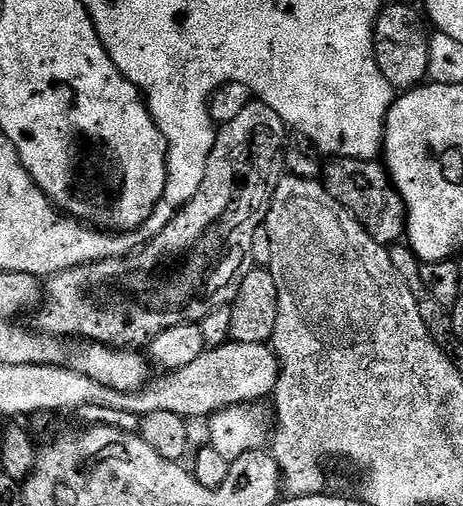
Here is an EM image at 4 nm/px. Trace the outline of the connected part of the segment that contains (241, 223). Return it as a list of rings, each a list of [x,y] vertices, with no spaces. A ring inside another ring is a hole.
[[[256,99],[251,101],[248,107],[244,107],[243,113],[239,114],[238,118],[232,119],[231,123],[221,126],[217,132],[218,138],[215,141],[213,138],[212,144],[209,146],[210,154],[206,164],[204,183],[200,183],[200,191],[196,191],[196,195],[192,195],[189,203],[183,205],[178,210],[176,216],[168,223],[168,227],[164,227],[164,231],[160,231],[154,239],[147,242],[137,252],[131,252],[122,258],[108,258],[103,261],[88,262],[86,265],[77,265],[71,269],[55,273],[53,277],[45,282],[44,300],[37,310],[37,313],[39,313],[38,322],[36,322],[37,328],[41,332],[50,333],[54,337],[81,339],[100,345],[109,345],[116,349],[146,347],[149,346],[152,339],[156,339],[156,335],[160,335],[160,331],[168,331],[168,327],[201,323],[206,317],[212,315],[214,311],[229,306],[230,302],[236,299],[236,295],[240,291],[240,283],[244,279],[248,266],[251,264],[252,235],[255,234],[257,228],[264,225],[266,213],[270,210],[270,204],[272,203],[272,195],[276,195],[276,187],[286,173],[285,152],[288,140],[288,127],[272,107],[268,107],[267,104]]]

